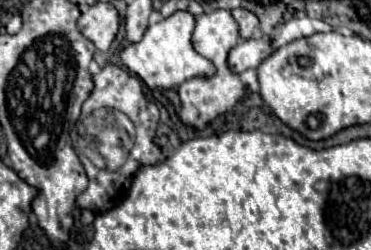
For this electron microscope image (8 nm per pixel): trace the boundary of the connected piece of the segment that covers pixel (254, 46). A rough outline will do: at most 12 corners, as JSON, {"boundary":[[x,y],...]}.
{"boundary":[[242,40],[228,54],[234,74],[258,68],[274,50],[270,40]]}

